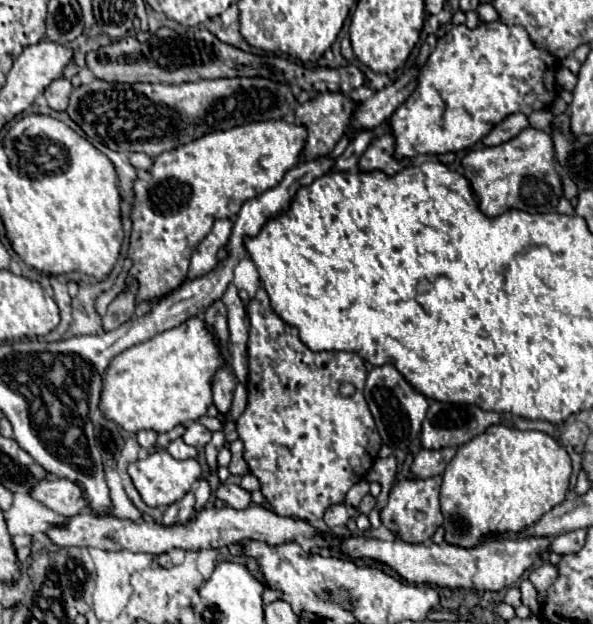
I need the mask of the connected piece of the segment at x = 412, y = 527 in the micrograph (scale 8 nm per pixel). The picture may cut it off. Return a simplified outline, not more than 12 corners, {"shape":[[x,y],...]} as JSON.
{"shape":[[441,476],[397,480],[379,512],[409,544],[429,540],[443,520]]}

